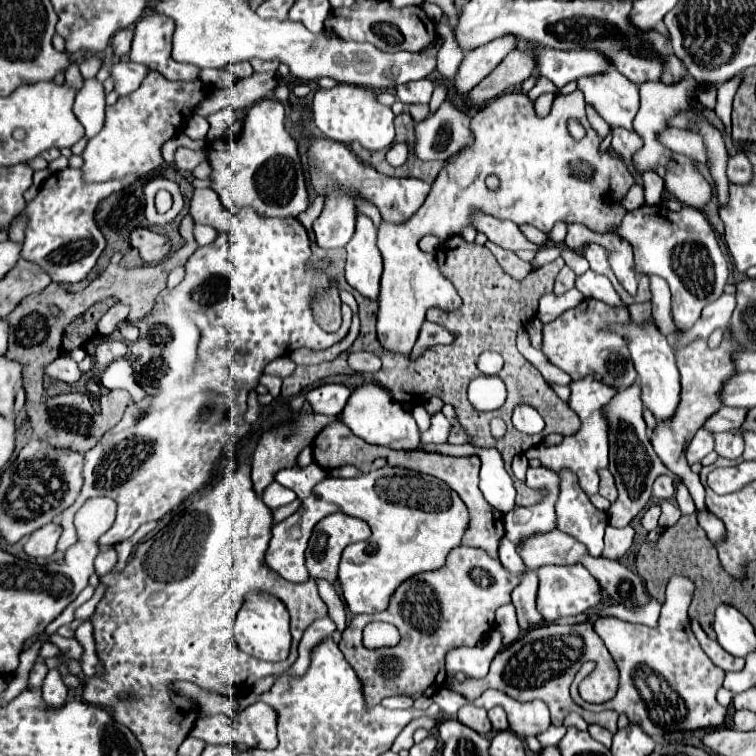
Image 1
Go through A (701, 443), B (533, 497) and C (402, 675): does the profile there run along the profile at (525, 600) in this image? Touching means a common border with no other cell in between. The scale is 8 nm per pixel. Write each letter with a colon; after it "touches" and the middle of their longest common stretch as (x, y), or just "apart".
A: apart
B: apart
C: touches (513, 589)

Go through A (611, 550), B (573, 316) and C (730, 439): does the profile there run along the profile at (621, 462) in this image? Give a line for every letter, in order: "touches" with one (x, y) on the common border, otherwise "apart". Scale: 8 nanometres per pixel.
A: touches (618, 527)
B: touches (627, 387)
C: apart

